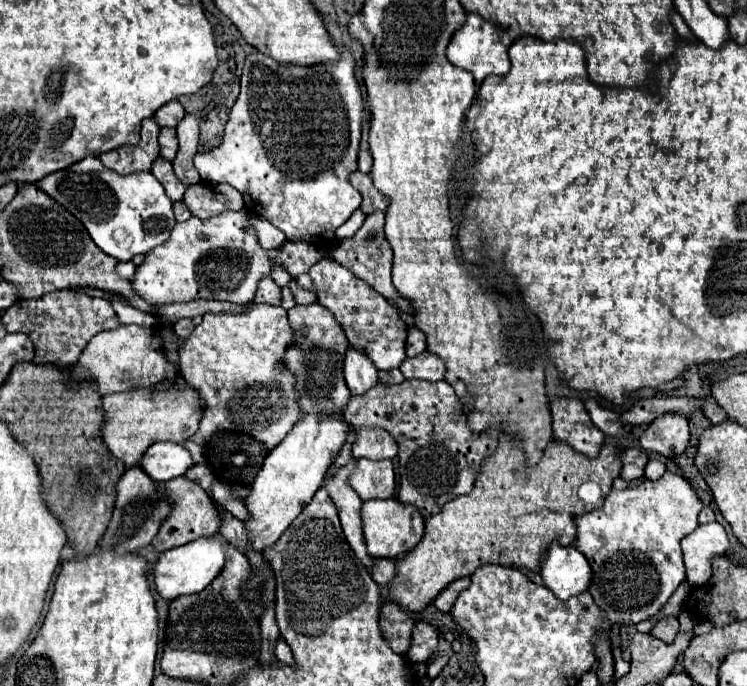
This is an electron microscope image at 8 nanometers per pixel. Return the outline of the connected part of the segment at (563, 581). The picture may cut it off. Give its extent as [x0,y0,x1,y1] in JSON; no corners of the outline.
[538,542,592,600]

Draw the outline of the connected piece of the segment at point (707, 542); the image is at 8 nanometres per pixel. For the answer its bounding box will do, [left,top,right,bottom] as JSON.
[682,524,730,586]

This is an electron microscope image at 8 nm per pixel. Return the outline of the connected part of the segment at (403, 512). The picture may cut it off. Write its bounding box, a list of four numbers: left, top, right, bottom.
[362,498,424,560]

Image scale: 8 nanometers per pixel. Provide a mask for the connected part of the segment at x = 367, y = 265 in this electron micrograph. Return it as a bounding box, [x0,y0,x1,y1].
[332,210,412,314]

